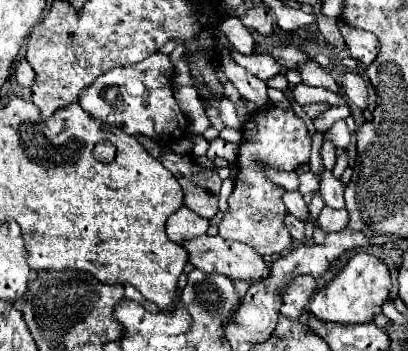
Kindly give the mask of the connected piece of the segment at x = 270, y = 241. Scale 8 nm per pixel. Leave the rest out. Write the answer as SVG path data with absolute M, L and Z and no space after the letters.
M263 108L253 112L243 126L243 140L237 158L239 176L227 200L227 212L217 224L219 236L249 244L261 256L287 252L291 248L291 236L283 224L285 204L281 204L281 192L285 190L265 178L263 166L273 166L277 170L297 170L309 162L309 154L311 138L307 134L305 122L295 112L285 112L281 108Z

